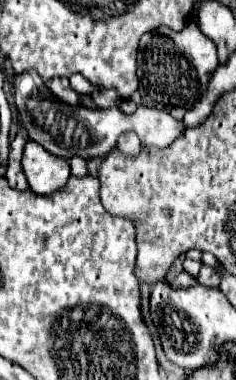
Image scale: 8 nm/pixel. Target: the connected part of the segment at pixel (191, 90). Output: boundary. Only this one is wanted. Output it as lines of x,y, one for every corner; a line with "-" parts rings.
187,23
187,27
179,33
169,27
159,27
141,37
139,43
139,93
145,107
157,107
175,117
183,117
193,105
205,95
209,75
219,65
215,57
215,45
207,39
197,23

